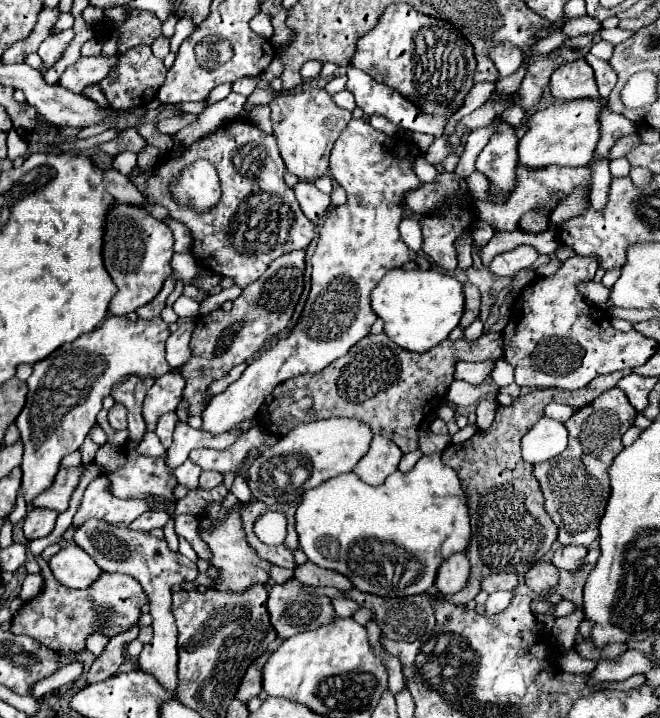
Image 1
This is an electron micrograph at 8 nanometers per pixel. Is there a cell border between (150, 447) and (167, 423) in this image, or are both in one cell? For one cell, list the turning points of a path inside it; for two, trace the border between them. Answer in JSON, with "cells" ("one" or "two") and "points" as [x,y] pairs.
{"cells":"two","points":[[154,431],[157,434],[157,439],[160,439],[163,449],[167,449]]}

